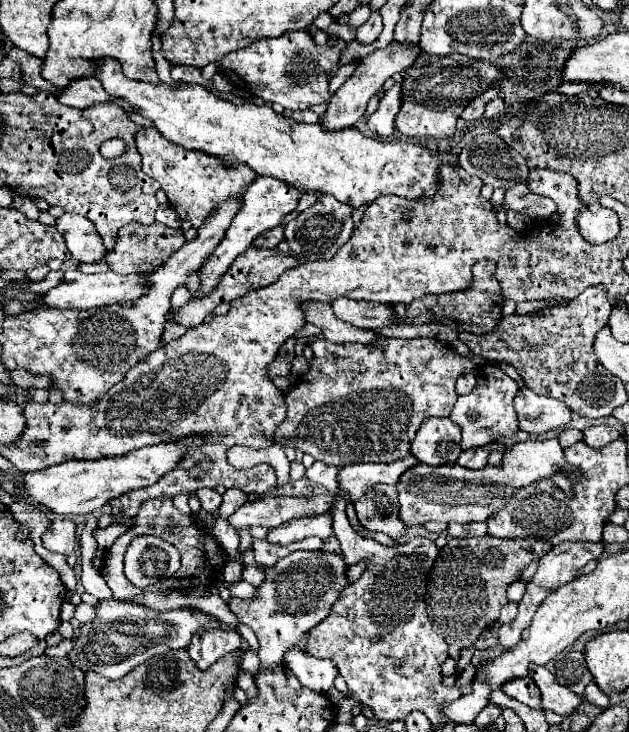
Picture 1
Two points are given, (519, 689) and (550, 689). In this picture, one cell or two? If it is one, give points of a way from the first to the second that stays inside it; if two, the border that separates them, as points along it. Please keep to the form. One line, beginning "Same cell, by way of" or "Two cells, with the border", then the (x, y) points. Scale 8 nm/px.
Two cells, with the border (529, 676), (531, 676), (531, 679), (533, 681), (535, 681), (536, 688), (539, 688), (540, 700), (542, 701), (541, 708)

